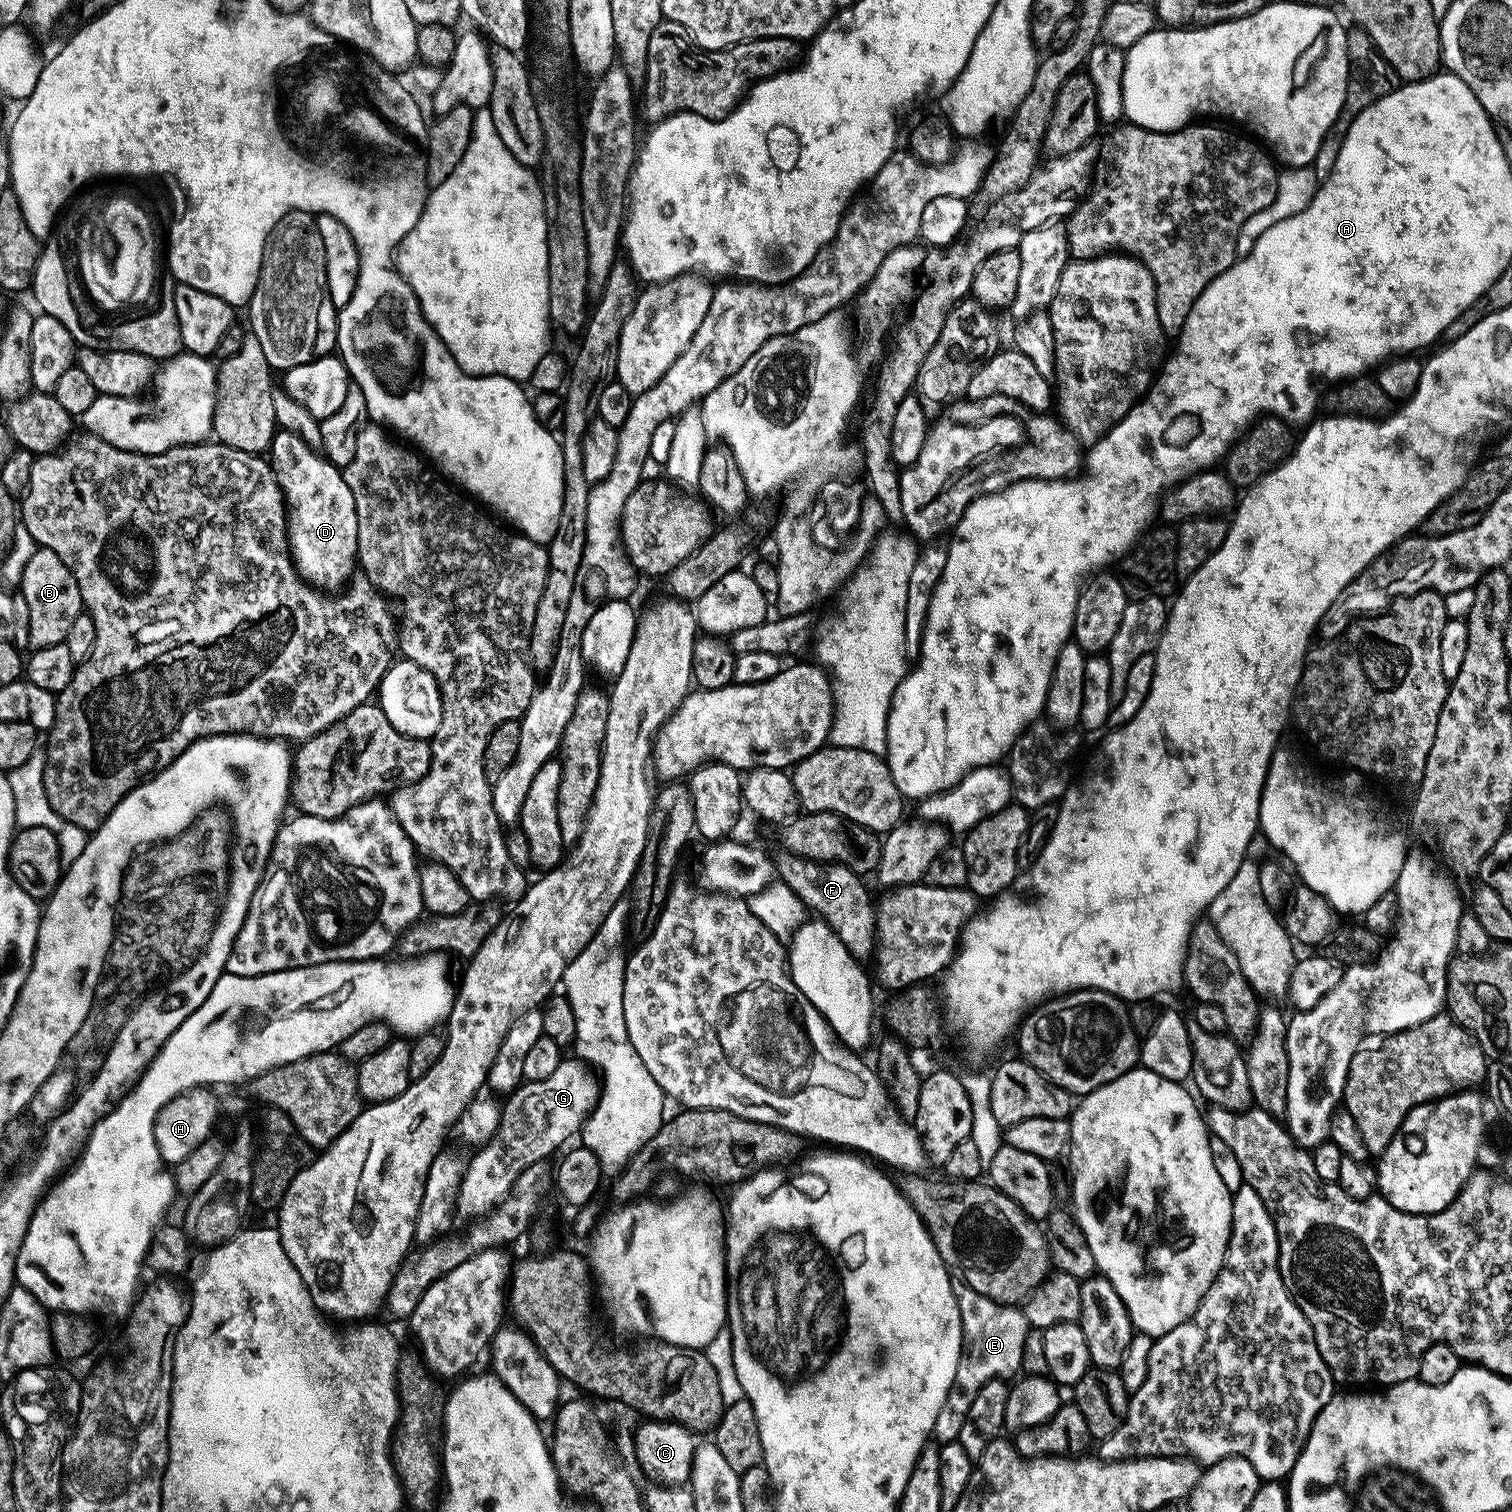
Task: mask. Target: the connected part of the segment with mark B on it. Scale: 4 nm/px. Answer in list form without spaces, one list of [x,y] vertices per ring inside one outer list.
[[[37,547],[36,553],[30,558],[30,562],[26,562],[22,570],[18,581],[19,588],[22,608],[26,613],[29,649],[35,650],[65,643],[70,634],[70,626],[74,626],[74,618],[78,618],[78,614],[85,611],[84,599],[78,590],[78,582],[68,569],[67,562],[58,558],[54,550]]]

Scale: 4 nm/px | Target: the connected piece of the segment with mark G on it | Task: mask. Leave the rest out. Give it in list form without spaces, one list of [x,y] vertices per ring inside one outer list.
[[[561,1059],[558,1070],[554,1070],[550,1078],[527,1081],[503,1101],[496,1133],[477,1151],[480,1153],[472,1162],[467,1163],[464,1175],[460,1177],[454,1205],[457,1213],[480,1218],[491,1212],[507,1198],[518,1174],[522,1174],[526,1166],[547,1161],[551,1152],[559,1153],[569,1143],[567,1140],[579,1133],[585,1118],[596,1106],[600,1084],[579,1059],[571,1059]]]

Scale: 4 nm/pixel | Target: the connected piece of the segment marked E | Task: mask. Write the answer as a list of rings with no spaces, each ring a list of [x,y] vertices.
[[[958,1274],[952,1278],[952,1293],[962,1318],[964,1345],[958,1362],[958,1374],[954,1374],[954,1386],[950,1386],[950,1394],[946,1394],[946,1402],[942,1402],[942,1411],[934,1421],[932,1436],[938,1438],[940,1444],[959,1441],[970,1405],[986,1382],[1012,1375],[1015,1377],[1021,1371],[1023,1347],[1030,1329],[1028,1319],[1019,1307],[999,1304],[986,1298],[986,1294],[978,1294],[978,1290],[971,1288]]]

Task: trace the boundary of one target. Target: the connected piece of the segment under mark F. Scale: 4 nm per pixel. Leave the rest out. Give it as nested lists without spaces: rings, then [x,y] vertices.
[[[784,854],[784,857],[778,860],[778,876],[783,883],[790,886],[790,890],[794,890],[794,894],[798,894],[798,898],[804,903],[805,908],[815,913],[819,919],[828,921],[828,924],[839,934],[841,942],[852,951],[853,956],[865,958],[864,956],[871,957],[875,953],[876,919],[871,911],[856,912],[864,900],[864,884],[860,881],[863,879],[858,873],[841,864],[813,862],[805,860],[802,856]]]

